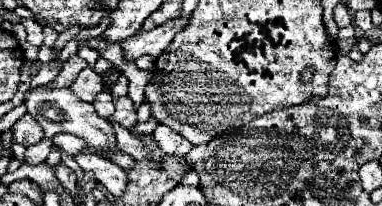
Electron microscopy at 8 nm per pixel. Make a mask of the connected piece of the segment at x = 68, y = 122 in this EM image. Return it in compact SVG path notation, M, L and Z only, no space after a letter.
M47 87L29 89L25 93L25 107L27 107L27 113L33 119L37 119L37 123L45 131L44 139L25 151L25 163L29 163L29 165L37 165L47 159L55 133L73 133L73 135L85 139L89 151L95 151L95 153L105 153L105 151L115 153L117 151L113 127L95 113L95 107L91 103L77 99L77 95L73 95L73 91L69 91L69 87L65 87L65 89L47 89Z

